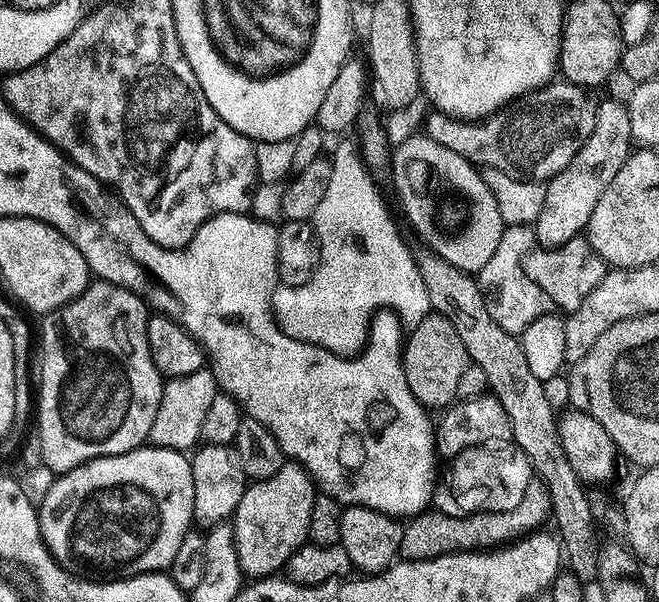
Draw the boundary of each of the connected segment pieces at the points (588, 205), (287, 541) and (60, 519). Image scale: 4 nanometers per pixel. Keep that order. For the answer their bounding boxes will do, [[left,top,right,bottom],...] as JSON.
[[536,100,634,248],[234,462,317,578],[38,446,194,578]]

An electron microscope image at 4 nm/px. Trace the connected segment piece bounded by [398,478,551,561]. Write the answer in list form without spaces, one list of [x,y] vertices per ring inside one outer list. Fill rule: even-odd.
[[[532,479],[522,501],[512,511],[475,512],[463,516],[432,514],[426,510],[411,517],[405,524],[402,540],[399,543],[400,560],[424,561],[432,557],[445,556],[446,553],[483,551],[499,547],[513,539],[519,539],[531,531],[539,529],[544,520],[551,515],[549,492],[541,480]]]

